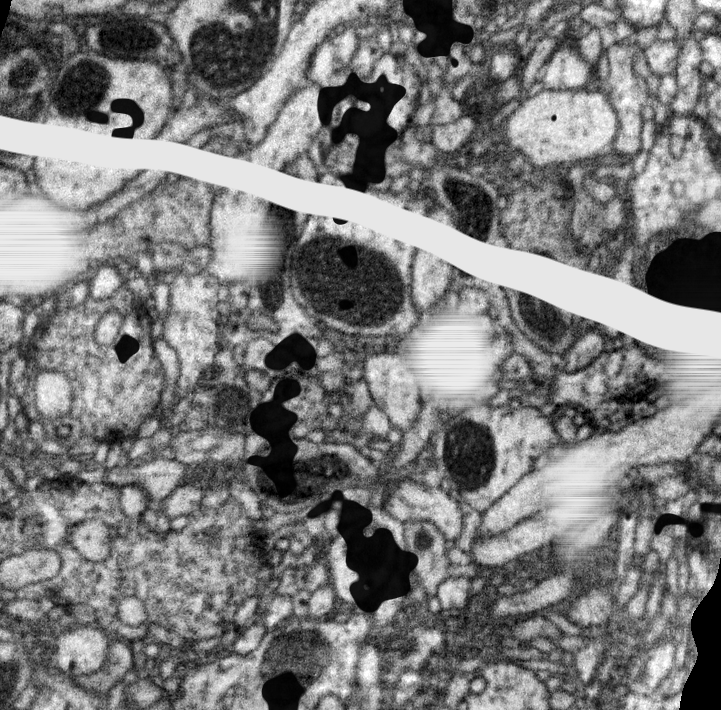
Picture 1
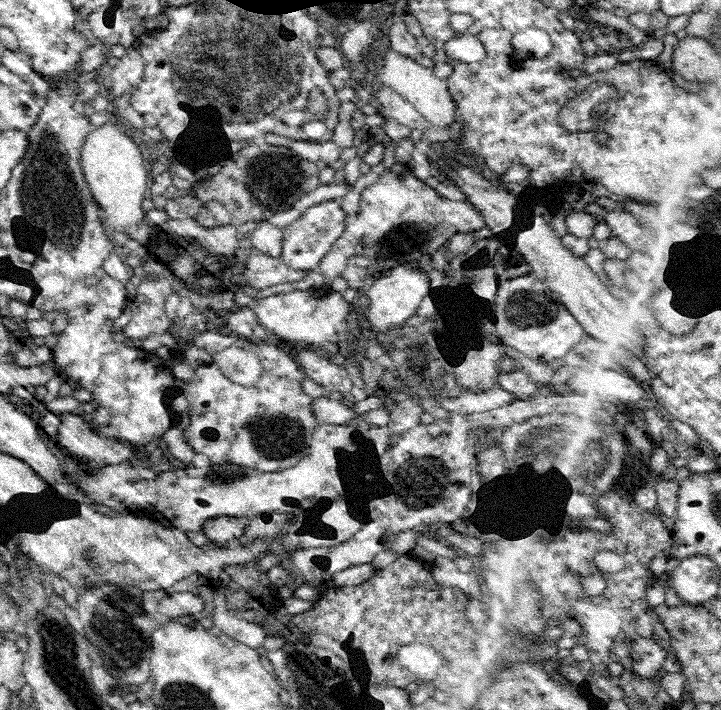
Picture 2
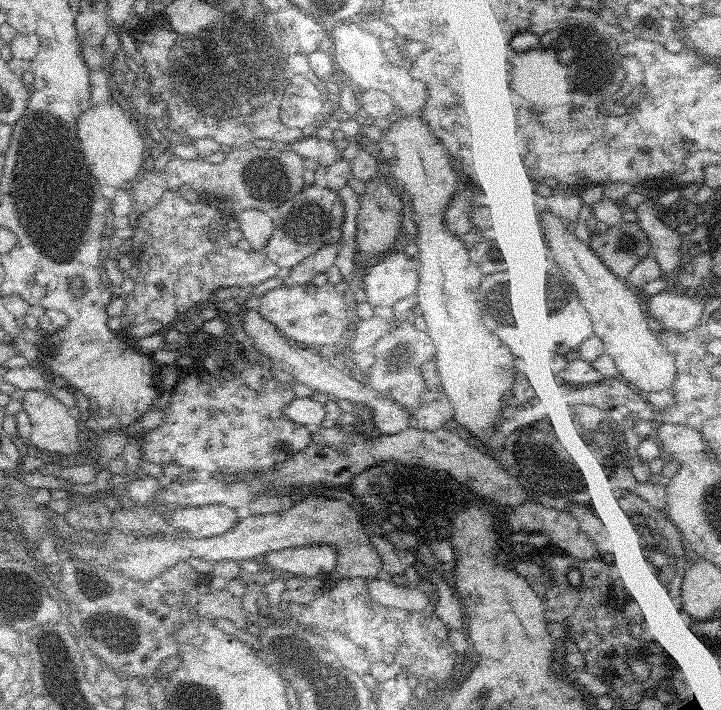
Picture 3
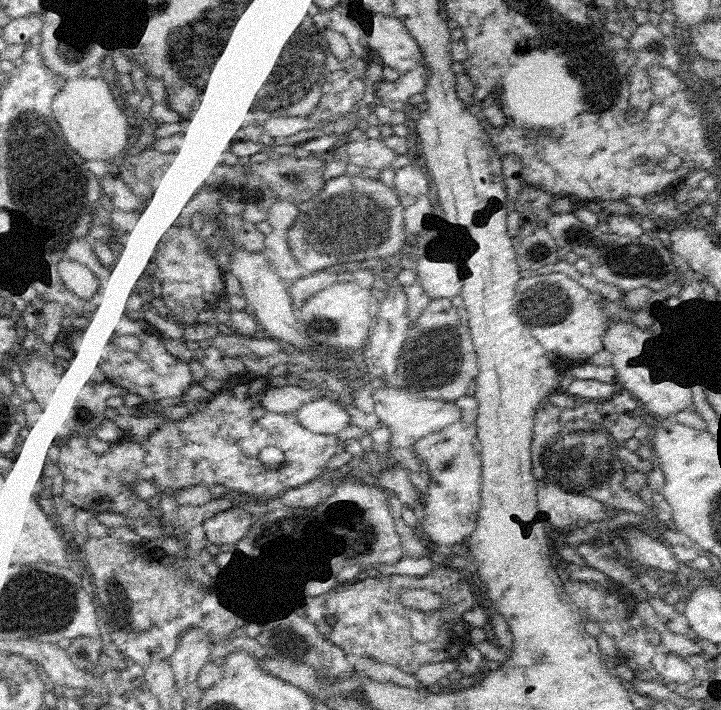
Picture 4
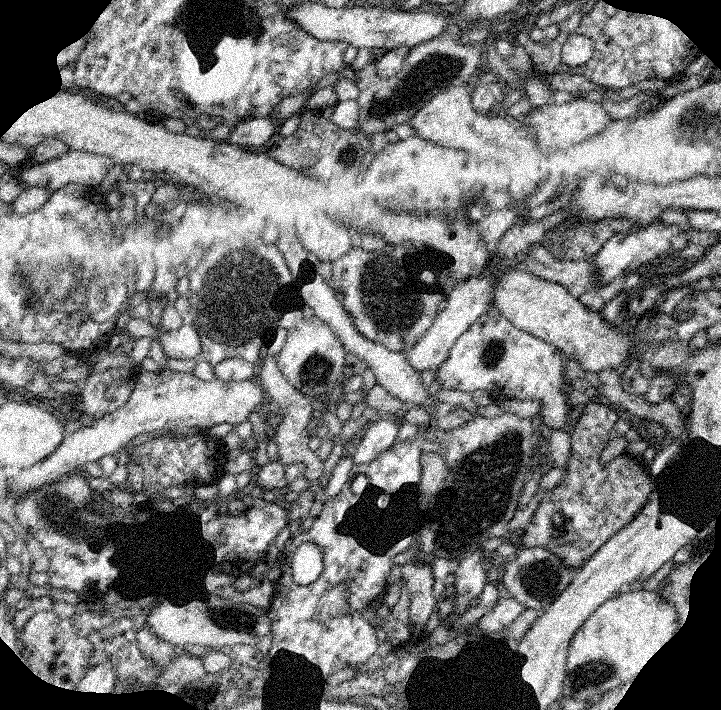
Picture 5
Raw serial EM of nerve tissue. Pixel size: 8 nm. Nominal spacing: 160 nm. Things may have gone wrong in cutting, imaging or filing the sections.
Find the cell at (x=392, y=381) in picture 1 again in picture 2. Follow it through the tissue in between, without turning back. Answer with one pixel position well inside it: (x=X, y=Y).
(x=392, y=299)

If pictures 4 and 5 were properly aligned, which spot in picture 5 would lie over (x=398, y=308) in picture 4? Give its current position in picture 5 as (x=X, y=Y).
(x=332, y=307)

